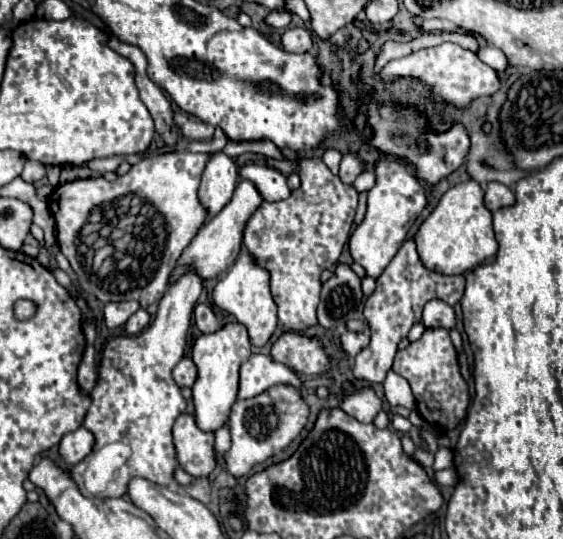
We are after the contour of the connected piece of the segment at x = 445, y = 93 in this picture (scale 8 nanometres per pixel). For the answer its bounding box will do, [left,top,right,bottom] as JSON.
[381,43,501,107]

